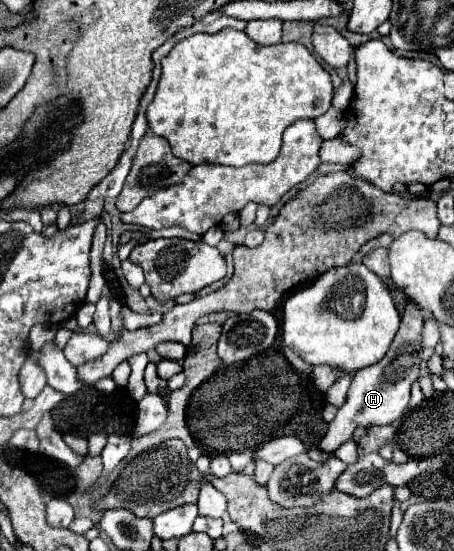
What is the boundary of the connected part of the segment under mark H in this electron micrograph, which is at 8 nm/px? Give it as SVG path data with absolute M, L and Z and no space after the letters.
M409 302L403 308L401 326L399 326L385 358L379 364L363 368L353 376L351 388L347 392L347 402L339 408L335 420L329 424L329 432L319 442L321 450L335 452L343 442L347 442L353 436L353 430L357 426L393 424L395 420L399 420L405 414L409 396L411 396L411 386L413 386L413 382L417 382L419 370L421 370L421 358L419 358L419 352L423 350L421 332L423 332L421 308Z

